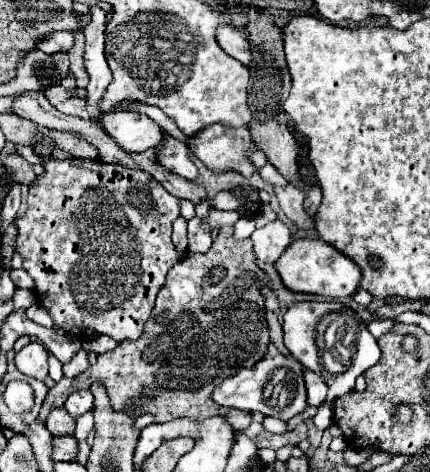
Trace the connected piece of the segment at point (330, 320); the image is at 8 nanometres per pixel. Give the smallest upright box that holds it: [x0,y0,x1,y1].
[283,303,381,403]

